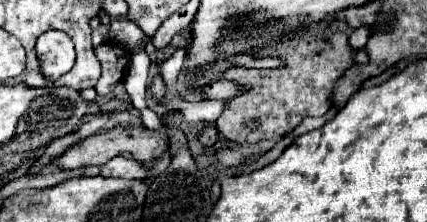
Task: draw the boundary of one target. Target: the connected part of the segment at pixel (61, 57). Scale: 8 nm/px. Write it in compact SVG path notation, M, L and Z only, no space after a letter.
M49 30L37 40L37 58L41 64L41 74L47 80L57 80L67 74L75 64L75 48L65 32Z

